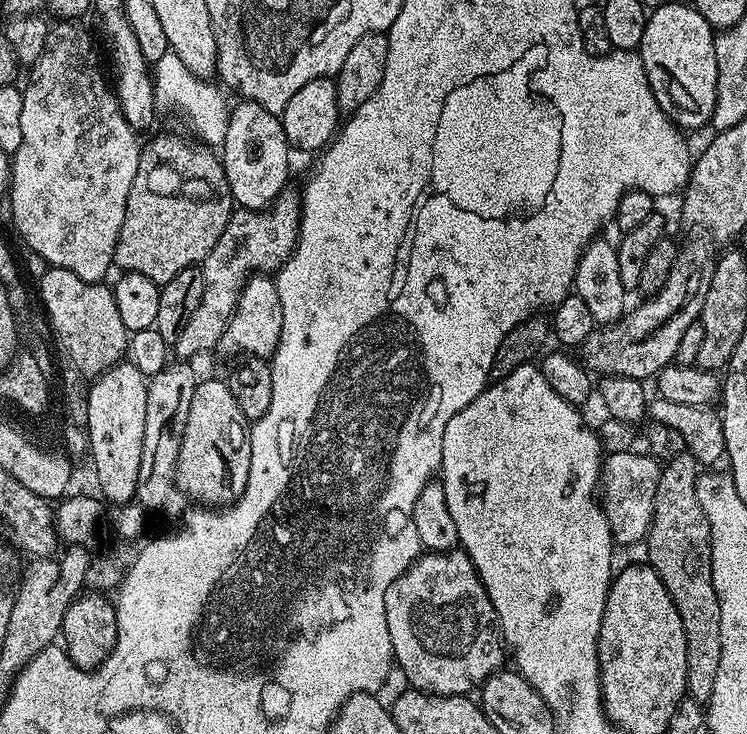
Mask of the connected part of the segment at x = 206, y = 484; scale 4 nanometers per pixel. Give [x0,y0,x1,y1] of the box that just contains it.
[175,379,250,506]

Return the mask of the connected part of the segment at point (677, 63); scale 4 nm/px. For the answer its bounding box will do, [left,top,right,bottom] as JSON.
[638,2,718,130]

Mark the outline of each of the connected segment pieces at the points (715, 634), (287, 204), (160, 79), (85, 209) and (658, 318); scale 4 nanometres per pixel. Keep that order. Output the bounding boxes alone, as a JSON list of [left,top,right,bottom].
[[646,450,722,705],[174,190,300,362],[151,51,230,145],[10,18,141,284],[582,240,716,382]]

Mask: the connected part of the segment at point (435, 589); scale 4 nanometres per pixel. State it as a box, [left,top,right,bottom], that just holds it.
[386,550,506,696]

